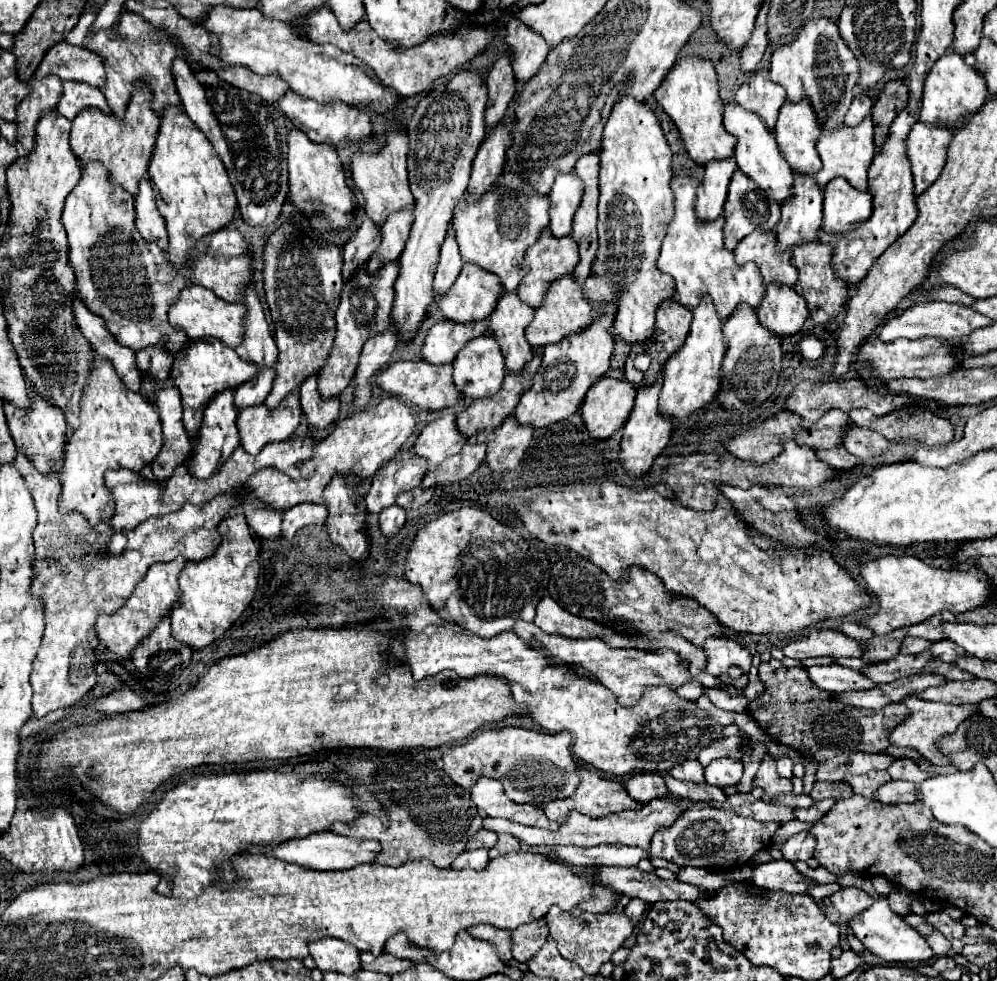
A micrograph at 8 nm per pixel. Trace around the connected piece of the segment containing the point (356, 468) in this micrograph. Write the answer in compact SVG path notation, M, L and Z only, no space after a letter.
M397 396L383 398L379 404L353 412L351 416L339 420L335 430L317 444L315 456L297 466L301 478L293 480L277 468L263 468L247 482L247 496L255 496L263 500L263 504L269 504L279 510L287 510L301 502L321 504L323 488L329 484L335 472L355 472L361 478L371 478L383 462L395 458L399 448L415 432L415 426L415 414L407 402L399 400Z

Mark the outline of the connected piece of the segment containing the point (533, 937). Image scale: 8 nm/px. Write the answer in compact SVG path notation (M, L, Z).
M545 918L533 920L529 924L521 924L511 930L511 952L517 962L527 962L547 940L549 928Z

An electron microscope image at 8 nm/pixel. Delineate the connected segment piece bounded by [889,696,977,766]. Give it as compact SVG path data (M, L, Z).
M907 696L907 698L903 700L903 704L909 708L909 716L889 734L889 742L891 742L893 746L909 746L909 748L915 748L921 756L925 756L929 762L933 762L933 764L937 764L937 766L949 764L949 758L945 758L945 756L937 750L935 742L937 742L941 736L945 736L945 734L949 734L949 732L955 732L955 728L957 728L965 718L977 714L977 708L971 706L971 704L959 704L959 706L955 706L955 704L943 704L943 702L923 702L923 700L915 698L915 696Z

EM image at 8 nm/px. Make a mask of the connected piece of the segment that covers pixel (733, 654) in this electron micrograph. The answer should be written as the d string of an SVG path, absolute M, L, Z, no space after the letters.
M707 638L703 642L703 650L707 654L705 672L713 676L727 678L729 666L739 666L743 672L749 672L751 668L751 654L741 644L729 640L729 638Z

